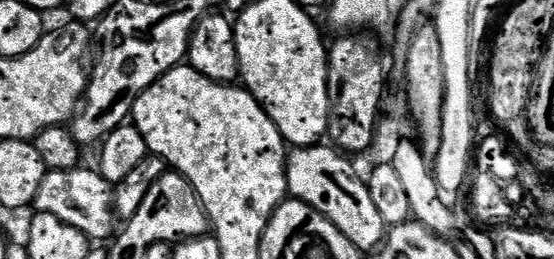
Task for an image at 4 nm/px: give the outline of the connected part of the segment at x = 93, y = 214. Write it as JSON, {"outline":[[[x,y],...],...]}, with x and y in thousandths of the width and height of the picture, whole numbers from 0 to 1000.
{"outline":[[[143,641],[106,664],[85,660],[79,703],[72,703],[72,734],[65,734],[58,803],[63,822],[78,819],[94,826],[94,842],[108,842],[108,857],[144,888],[164,934],[191,934],[209,896],[202,714],[188,691],[182,664],[168,645],[155,645]]]}

